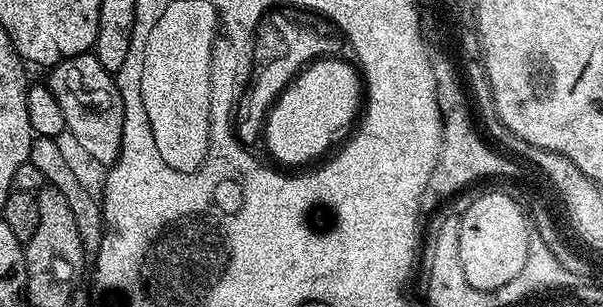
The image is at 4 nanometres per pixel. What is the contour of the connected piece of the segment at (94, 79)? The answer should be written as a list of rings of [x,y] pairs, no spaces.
[[[93,52],[66,58],[49,71],[48,85],[60,100],[60,112],[64,112],[66,129],[76,136],[82,147],[103,168],[113,166],[122,147],[124,132],[124,104],[118,91],[115,75],[104,69]]]

